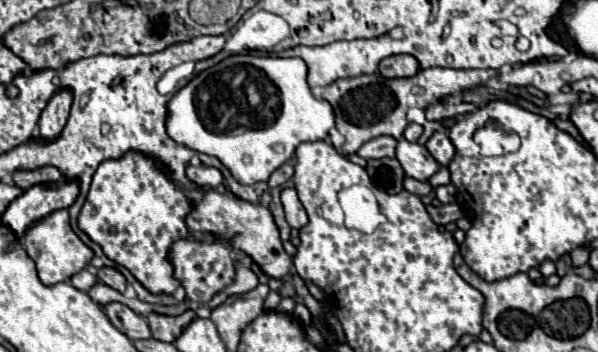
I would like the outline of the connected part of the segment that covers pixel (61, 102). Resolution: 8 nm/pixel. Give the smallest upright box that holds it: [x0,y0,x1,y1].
[38,90,72,142]

